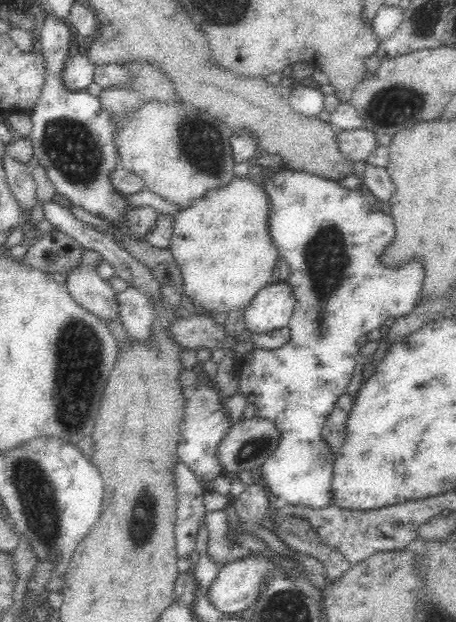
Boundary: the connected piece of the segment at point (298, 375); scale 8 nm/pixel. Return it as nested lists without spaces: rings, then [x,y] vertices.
[[[286,167],[277,170],[271,177],[261,177],[256,174],[255,169],[253,170],[253,175],[257,177],[259,184],[262,184],[262,188],[264,188],[267,197],[269,197],[269,214],[267,214],[269,234],[275,247],[279,250],[278,256],[289,265],[290,274],[286,282],[293,289],[293,296],[296,303],[287,326],[290,330],[289,342],[286,342],[281,348],[276,348],[275,350],[255,347],[249,351],[236,368],[236,373],[239,376],[237,393],[245,396],[247,405],[255,406],[255,416],[259,417],[259,419],[271,421],[279,431],[279,441],[277,442],[276,451],[259,466],[261,480],[265,482],[264,486],[268,488],[271,494],[279,498],[284,498],[289,504],[325,508],[325,506],[329,505],[329,486],[331,484],[336,455],[331,453],[331,449],[327,447],[327,443],[321,437],[322,428],[324,427],[327,415],[333,410],[337,399],[346,395],[347,387],[350,384],[349,381],[355,370],[355,358],[359,355],[357,340],[365,336],[368,332],[379,329],[388,318],[395,319],[409,314],[415,308],[418,302],[417,298],[421,294],[421,284],[423,284],[423,265],[418,260],[415,260],[411,264],[403,265],[402,268],[393,269],[393,267],[386,267],[380,262],[380,255],[389,244],[392,244],[393,236],[395,236],[395,225],[389,214],[386,215],[380,211],[377,205],[371,205],[358,189],[348,190],[343,186],[339,186],[337,181],[326,180],[325,178],[304,171],[295,171]]]

